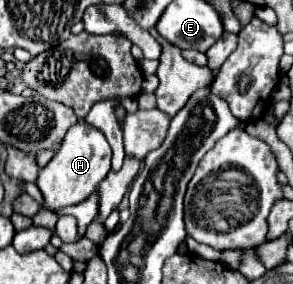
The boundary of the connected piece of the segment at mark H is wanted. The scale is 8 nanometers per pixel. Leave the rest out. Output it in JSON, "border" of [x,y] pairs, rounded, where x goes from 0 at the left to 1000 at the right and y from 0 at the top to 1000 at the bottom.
{"border":[[[259,433],[246,454],[232,454],[205,532],[171,560],[171,574],[137,602],[123,630],[123,651],[150,694],[143,736],[191,750],[218,729],[294,708],[375,602],[375,553],[382,553],[375,511],[328,447],[300,433]]]}

